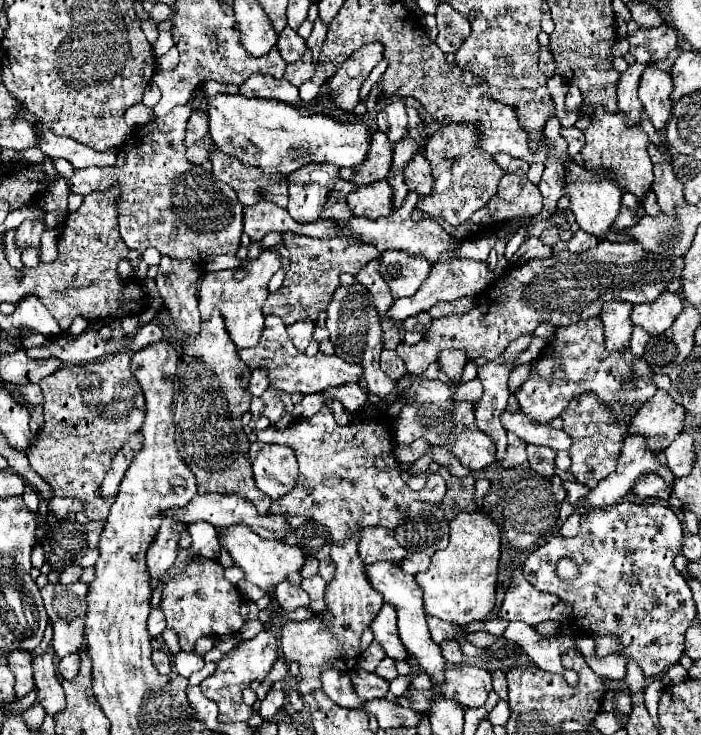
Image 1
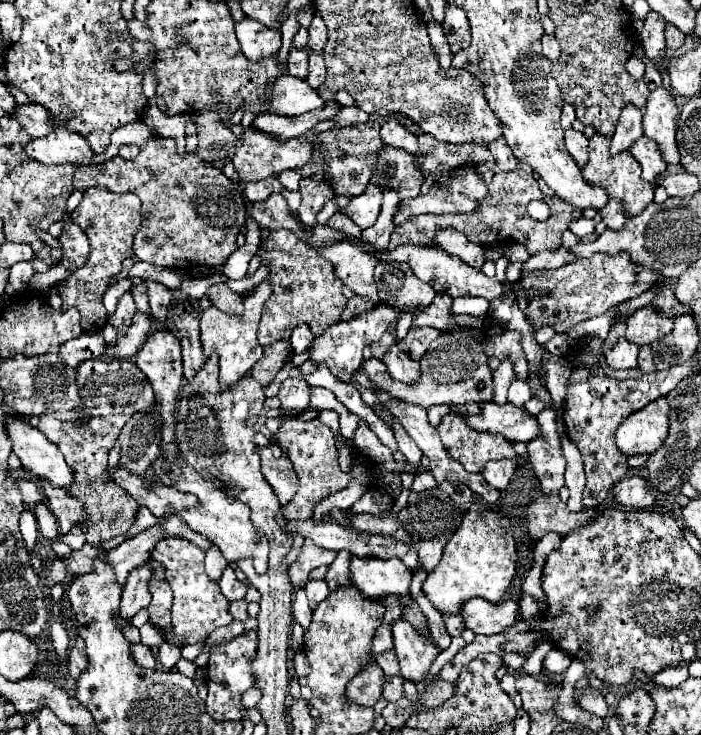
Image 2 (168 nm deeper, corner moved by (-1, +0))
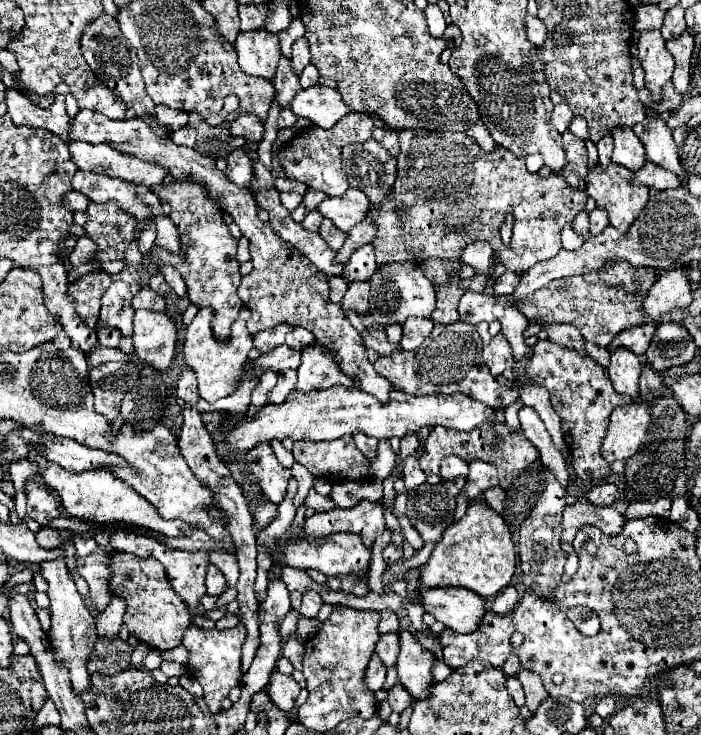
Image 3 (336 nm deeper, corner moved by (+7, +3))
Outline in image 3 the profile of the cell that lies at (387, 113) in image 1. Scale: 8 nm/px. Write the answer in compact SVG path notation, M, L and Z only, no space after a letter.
M374 127L372 139L376 139L380 145L384 145L392 157L398 157L400 147L398 147L398 133L396 131L386 131L386 129Z

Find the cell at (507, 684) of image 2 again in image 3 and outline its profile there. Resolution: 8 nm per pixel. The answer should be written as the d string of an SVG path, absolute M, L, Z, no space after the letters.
M508 677L506 688L518 707L525 705L525 695L521 683L515 677Z

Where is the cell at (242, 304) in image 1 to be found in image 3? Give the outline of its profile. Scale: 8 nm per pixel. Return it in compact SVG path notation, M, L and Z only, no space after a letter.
M202 307L198 309L194 321L190 323L190 327L186 329L184 335L184 349L182 349L182 359L188 365L188 369L192 369L196 373L198 379L198 395L202 399L206 399L208 403L214 403L222 397L228 397L230 393L234 393L234 383L238 379L238 375L242 373L244 363L248 361L248 351L252 349L252 335L246 331L246 321L250 319L250 309L242 307L238 319L232 325L232 337L228 341L216 341L212 335L212 309L210 307Z

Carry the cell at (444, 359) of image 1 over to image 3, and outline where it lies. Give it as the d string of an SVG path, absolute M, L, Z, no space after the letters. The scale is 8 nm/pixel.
M456 321L450 325L434 325L432 333L426 337L424 345L414 351L404 351L402 347L388 357L380 357L374 363L374 369L386 377L394 389L400 389L408 395L430 395L430 393L464 393L488 407L514 403L520 393L516 387L500 385L488 371L482 361L482 337L474 325Z

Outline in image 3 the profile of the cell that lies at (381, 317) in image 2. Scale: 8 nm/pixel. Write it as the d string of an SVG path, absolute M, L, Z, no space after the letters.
M280 345L272 349L272 353L260 355L256 361L250 361L244 365L244 373L238 377L238 383L234 389L242 383L242 379L250 373L252 377L260 377L264 371L284 371L284 369L298 369L300 365L300 351L290 349L288 345Z

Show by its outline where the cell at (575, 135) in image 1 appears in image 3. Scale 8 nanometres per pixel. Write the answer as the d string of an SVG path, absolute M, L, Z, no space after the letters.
M566 131L562 137L564 137L564 151L566 151L566 161L568 161L562 177L572 189L586 189L584 185L586 175L588 175L586 143L578 139L576 135L572 135L570 131Z

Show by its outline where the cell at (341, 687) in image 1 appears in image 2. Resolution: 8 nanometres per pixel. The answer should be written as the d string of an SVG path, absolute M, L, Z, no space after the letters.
M368 662L368 666L348 682L346 700L356 706L374 706L382 694L382 682L384 672L378 664Z

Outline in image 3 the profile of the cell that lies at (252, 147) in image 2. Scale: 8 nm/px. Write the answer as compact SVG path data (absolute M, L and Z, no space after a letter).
M234 149L226 159L226 177L236 185L248 187L252 179L252 159L244 153L244 149Z

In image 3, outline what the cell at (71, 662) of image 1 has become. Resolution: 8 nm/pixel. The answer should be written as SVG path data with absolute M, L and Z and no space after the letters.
M98 639L94 645L96 655L88 661L88 673L104 673L104 675L116 675L118 671L124 671L130 667L130 655L132 649L126 641L106 641Z

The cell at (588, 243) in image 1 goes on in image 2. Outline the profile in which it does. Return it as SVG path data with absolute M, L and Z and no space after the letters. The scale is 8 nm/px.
M564 246L560 250L556 250L556 252L544 250L544 252L538 252L538 254L530 256L530 260L524 262L522 274L524 272L534 272L534 270L544 270L544 268L560 268L560 266L572 262L572 260L576 260L576 256Z

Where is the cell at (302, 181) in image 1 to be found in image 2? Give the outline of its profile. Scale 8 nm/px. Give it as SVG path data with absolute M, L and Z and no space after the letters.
M324 174L312 176L312 178L302 178L300 194L302 194L302 204L296 214L304 226L316 226L316 214L328 200L334 198L332 186L328 184L328 180L324 180Z

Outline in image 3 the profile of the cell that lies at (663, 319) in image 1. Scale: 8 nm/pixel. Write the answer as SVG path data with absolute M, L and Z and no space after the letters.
M638 325L638 327L626 329L616 337L616 341L612 341L612 345L608 345L608 351L616 351L616 349L624 347L642 357L652 341L654 331L656 331L654 325Z

